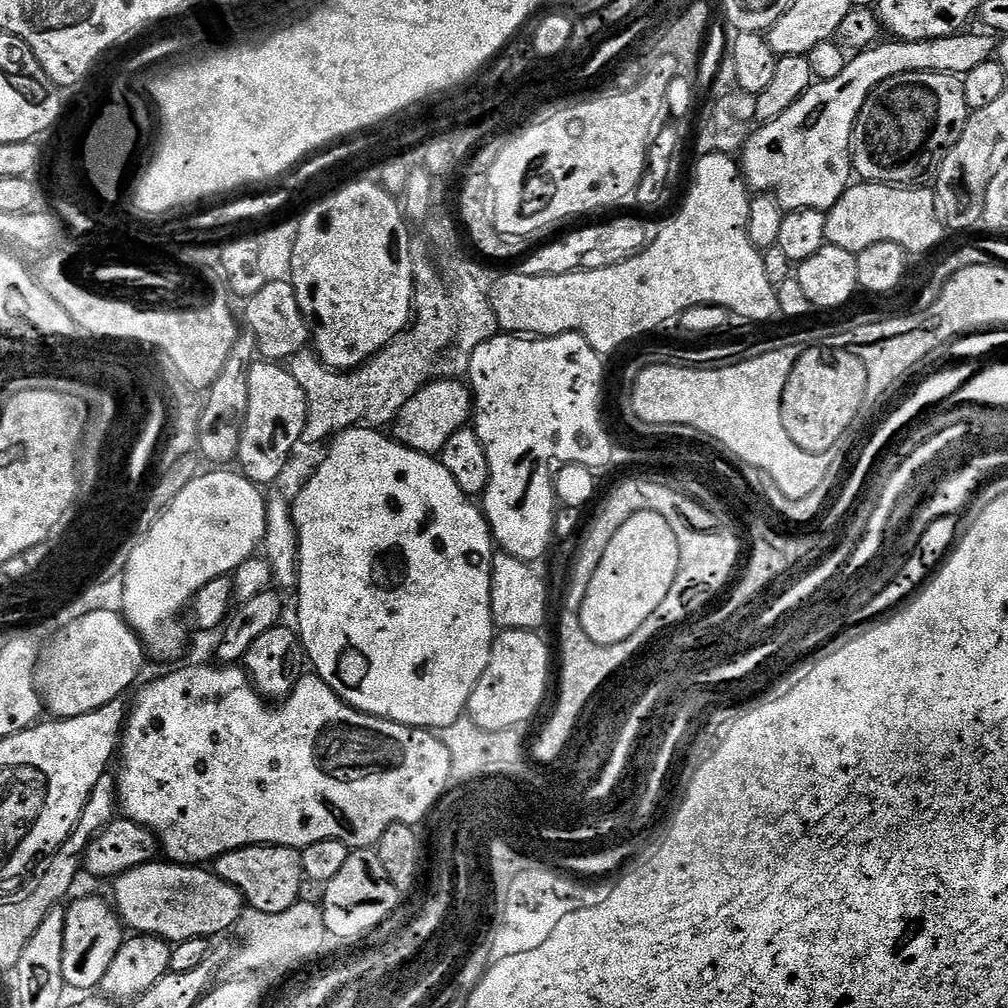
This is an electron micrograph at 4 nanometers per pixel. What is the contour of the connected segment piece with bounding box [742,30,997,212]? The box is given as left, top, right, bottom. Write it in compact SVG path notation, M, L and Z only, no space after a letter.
M964 30L954 36L947 36L946 38L930 38L929 40L898 40L893 39L892 44L884 44L885 42L877 42L871 48L865 48L857 51L851 57L846 66L846 70L842 70L842 74L838 74L838 78L830 78L829 80L822 80L813 83L810 90L806 90L806 94L802 94L802 98L798 98L798 102L794 102L794 106L790 106L790 110L786 110L786 114L782 114L782 118L774 118L774 122L769 124L760 124L759 127L753 131L752 135L748 137L748 143L742 149L742 171L744 179L751 191L756 194L767 194L773 196L780 207L785 212L793 212L794 210L818 210L819 212L827 212L828 209L834 206L834 202L838 202L838 198L842 198L844 191L853 183L854 169L852 166L852 132L856 128L858 122L858 114L862 110L864 103L868 101L868 96L878 87L882 82L886 82L892 76L898 74L918 74L919 72L933 72L934 74L946 74L947 76L964 77L970 70L974 70L977 66L982 66L982 62L993 59L997 41L991 35L979 36L973 30Z

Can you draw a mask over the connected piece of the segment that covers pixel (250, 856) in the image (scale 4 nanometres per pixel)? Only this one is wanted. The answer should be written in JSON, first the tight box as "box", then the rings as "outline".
{"box":[214,844,306,914],"outline":[[[255,844],[222,854],[214,862],[214,871],[218,878],[222,878],[244,895],[244,903],[249,909],[262,914],[282,914],[282,910],[290,910],[290,906],[301,899],[300,891],[306,885],[300,854],[299,848]]]}

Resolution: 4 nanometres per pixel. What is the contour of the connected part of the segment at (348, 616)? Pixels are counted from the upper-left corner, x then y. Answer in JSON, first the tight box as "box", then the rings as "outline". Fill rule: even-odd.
{"box":[292,426,494,730],"outline":[[[363,426],[341,432],[339,436],[331,441],[330,447],[332,449],[325,454],[324,461],[316,468],[316,473],[305,482],[304,489],[297,494],[296,500],[294,496],[292,517],[296,523],[296,532],[300,536],[300,587],[298,589],[298,597],[300,596],[300,624],[298,623],[298,631],[300,639],[304,641],[307,663],[311,667],[312,664],[316,667],[313,668],[315,675],[325,680],[351,708],[357,708],[359,712],[365,712],[371,716],[392,720],[395,724],[405,724],[411,728],[439,730],[450,726],[455,720],[459,720],[465,715],[470,694],[474,694],[474,690],[478,686],[478,678],[482,678],[482,674],[490,662],[490,650],[492,649],[494,639],[494,621],[492,618],[492,558],[494,555],[494,541],[492,530],[488,527],[488,521],[485,520],[483,511],[477,505],[475,508],[472,505],[475,503],[466,494],[462,494],[462,490],[458,490],[458,482],[454,482],[454,478],[450,478],[450,470],[446,470],[446,466],[442,466],[435,455],[419,452],[418,450],[410,450],[405,444],[401,444],[399,440],[389,435],[389,433],[388,437],[386,433],[387,431],[378,428],[365,428]]]}

